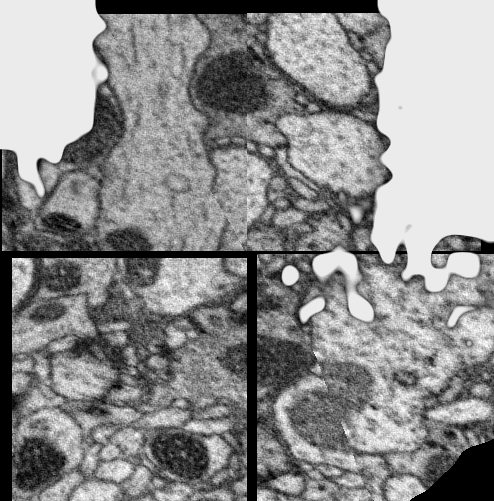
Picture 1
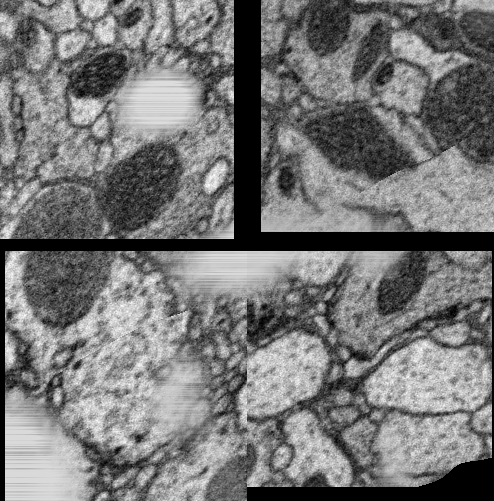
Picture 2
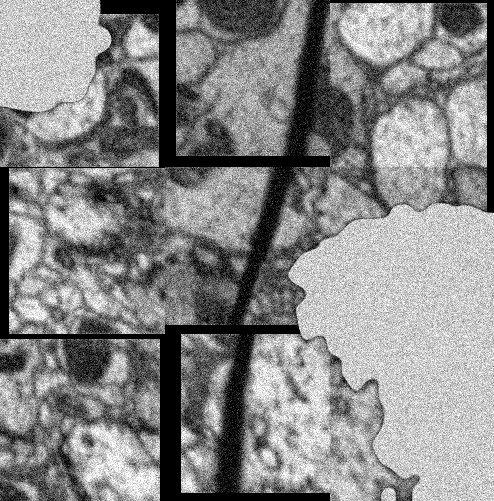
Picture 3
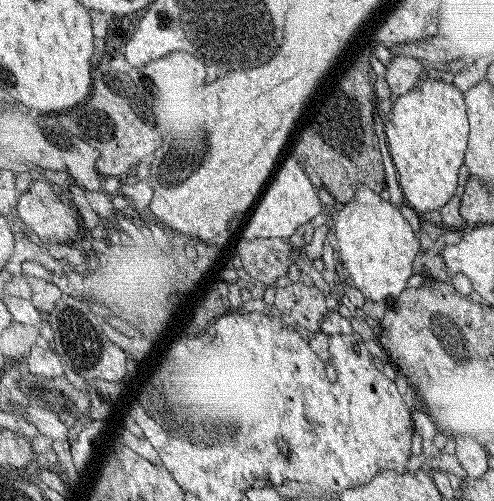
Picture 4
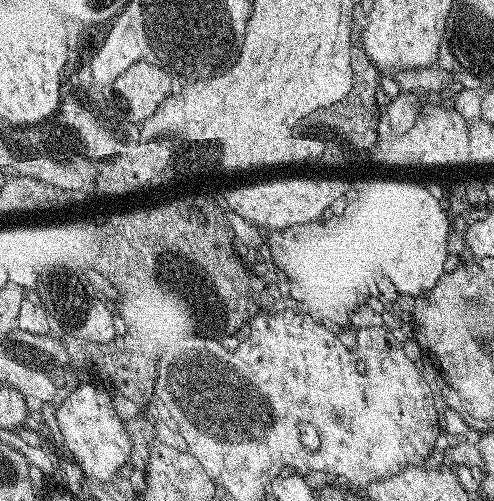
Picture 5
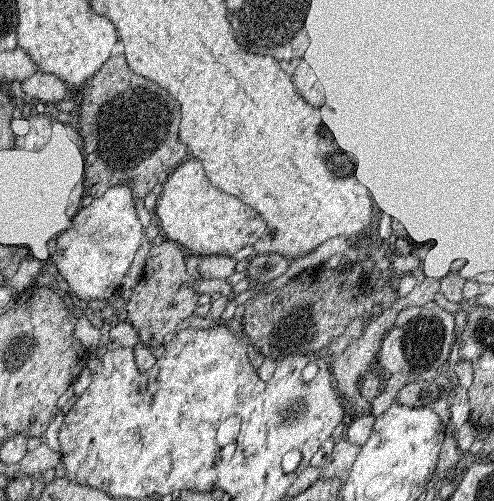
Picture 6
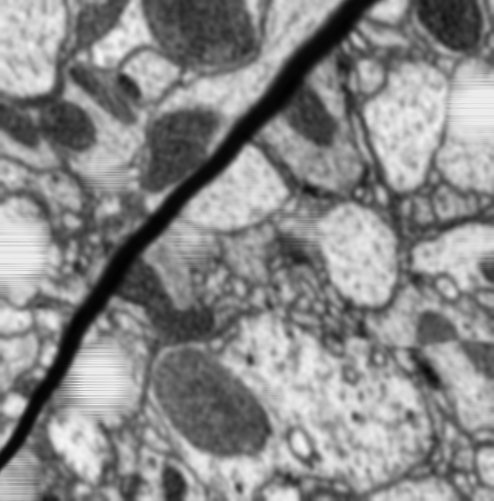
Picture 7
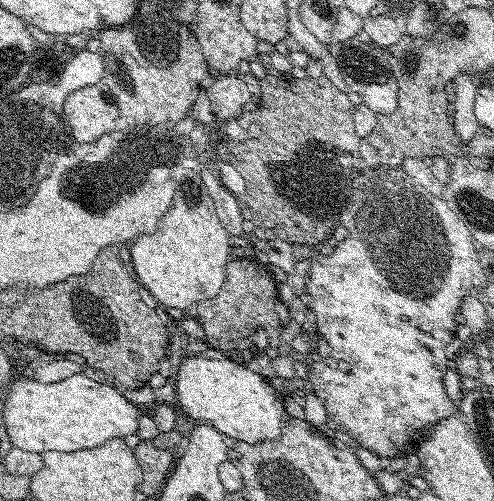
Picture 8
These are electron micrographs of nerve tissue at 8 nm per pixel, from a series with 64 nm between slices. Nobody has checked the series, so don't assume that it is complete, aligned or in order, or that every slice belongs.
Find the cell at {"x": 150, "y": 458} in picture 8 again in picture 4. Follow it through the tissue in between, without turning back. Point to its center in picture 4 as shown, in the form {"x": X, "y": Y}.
{"x": 479, "y": 205}

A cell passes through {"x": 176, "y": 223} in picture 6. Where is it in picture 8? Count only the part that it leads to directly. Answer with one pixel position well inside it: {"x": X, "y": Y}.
{"x": 188, "y": 258}

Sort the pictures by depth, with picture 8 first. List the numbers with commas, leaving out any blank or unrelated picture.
8, 2, 7, 5, 4, 1, 3, 6

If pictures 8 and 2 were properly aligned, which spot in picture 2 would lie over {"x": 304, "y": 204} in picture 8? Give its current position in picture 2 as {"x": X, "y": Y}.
{"x": 147, "y": 206}

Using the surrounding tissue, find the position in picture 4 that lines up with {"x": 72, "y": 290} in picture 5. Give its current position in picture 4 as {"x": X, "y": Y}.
{"x": 79, "y": 328}

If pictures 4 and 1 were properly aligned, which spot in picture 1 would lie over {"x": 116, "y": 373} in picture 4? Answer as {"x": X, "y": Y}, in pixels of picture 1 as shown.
{"x": 221, "y": 456}

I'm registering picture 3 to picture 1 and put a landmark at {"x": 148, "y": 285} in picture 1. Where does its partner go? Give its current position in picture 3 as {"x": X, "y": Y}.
{"x": 183, "y": 185}

